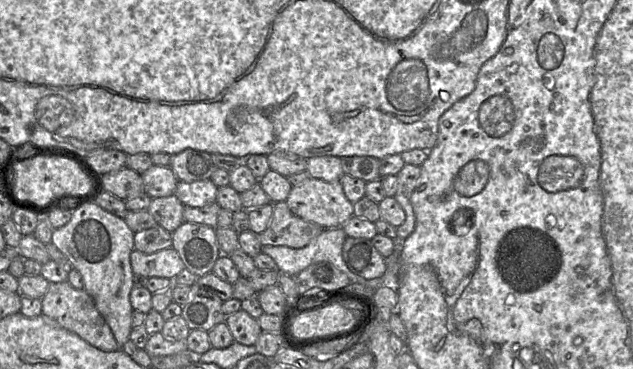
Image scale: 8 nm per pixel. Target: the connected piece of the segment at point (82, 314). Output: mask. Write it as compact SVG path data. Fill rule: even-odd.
M68 281L50 283L41 300L42 315L55 321L66 330L77 334L90 345L103 351L120 349L109 325L98 311L93 298L84 289L74 288Z

